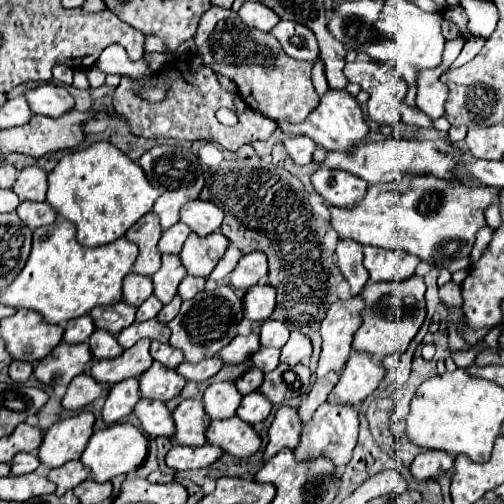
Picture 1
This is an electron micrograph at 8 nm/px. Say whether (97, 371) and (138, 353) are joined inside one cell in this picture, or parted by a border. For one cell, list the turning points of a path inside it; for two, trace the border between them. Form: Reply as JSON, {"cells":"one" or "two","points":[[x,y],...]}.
{"cells":"one","points":[[116,376]]}

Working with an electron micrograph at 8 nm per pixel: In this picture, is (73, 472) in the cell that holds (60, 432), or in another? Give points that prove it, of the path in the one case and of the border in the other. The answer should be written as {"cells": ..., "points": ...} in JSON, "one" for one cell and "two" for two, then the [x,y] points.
{"cells":"two","points":[[52,469],[63,466],[66,462],[71,462],[72,460],[80,461]]}

